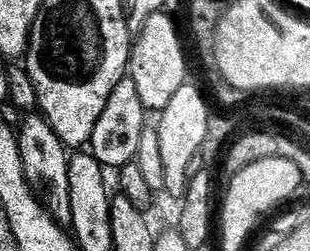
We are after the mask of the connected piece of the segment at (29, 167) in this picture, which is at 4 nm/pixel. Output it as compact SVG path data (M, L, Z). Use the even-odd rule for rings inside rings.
M33 112L22 121L19 131L21 163L25 173L25 183L45 207L53 221L65 228L71 223L71 180L69 179L69 159L66 146L55 136L49 121L40 113Z

